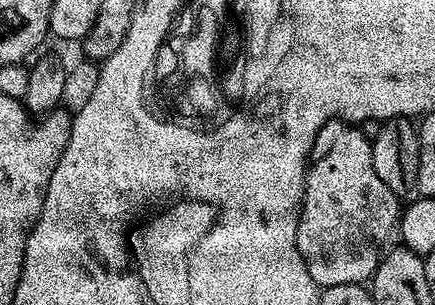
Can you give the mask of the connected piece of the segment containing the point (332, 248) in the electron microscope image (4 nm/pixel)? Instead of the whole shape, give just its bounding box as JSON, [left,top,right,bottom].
[297,127,403,287]

